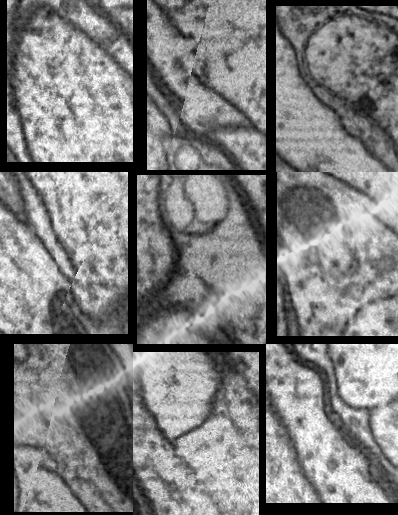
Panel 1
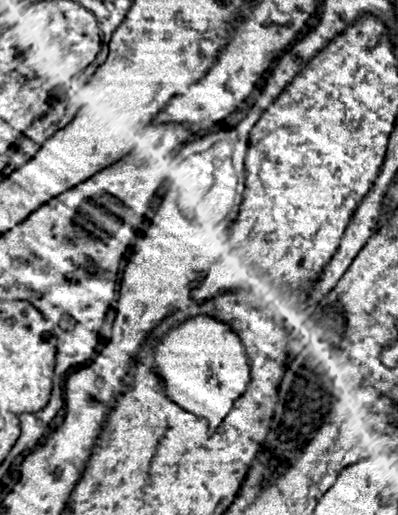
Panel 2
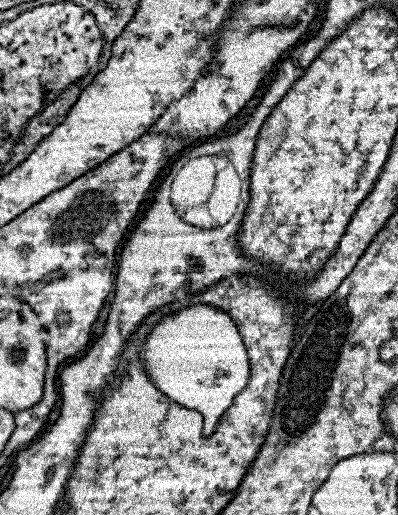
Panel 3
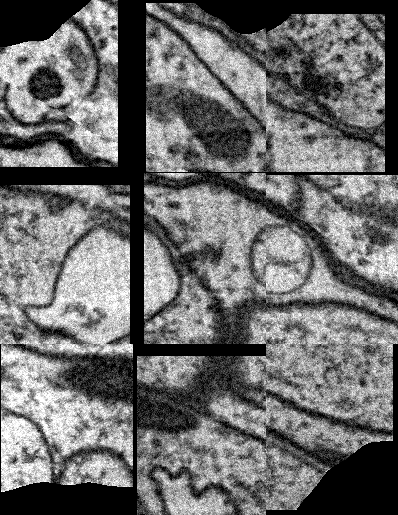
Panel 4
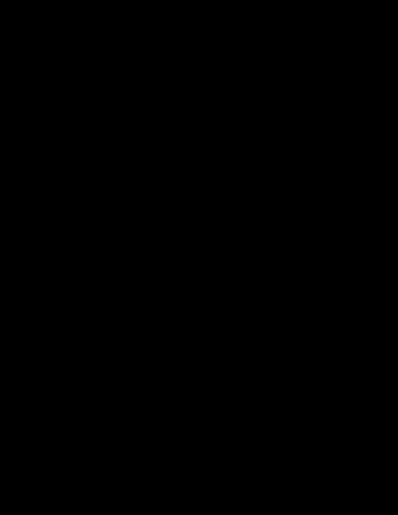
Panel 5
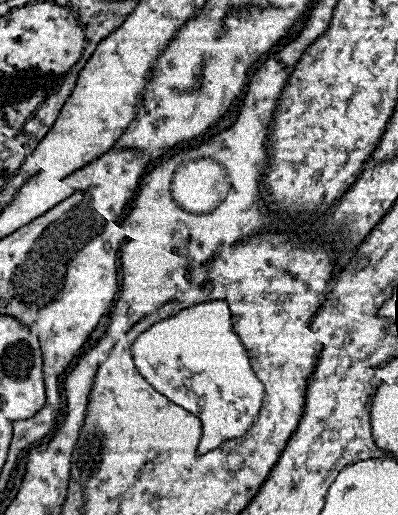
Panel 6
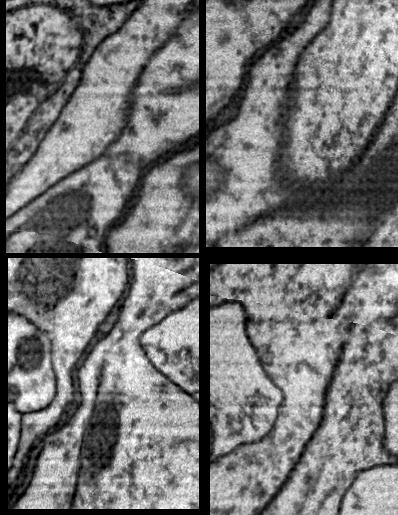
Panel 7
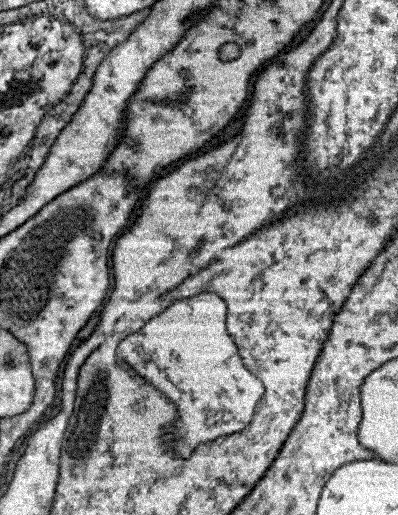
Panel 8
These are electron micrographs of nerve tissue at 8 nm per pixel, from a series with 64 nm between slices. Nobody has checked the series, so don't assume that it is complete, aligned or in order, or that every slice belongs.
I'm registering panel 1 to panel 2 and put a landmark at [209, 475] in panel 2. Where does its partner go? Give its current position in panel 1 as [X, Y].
[176, 492]

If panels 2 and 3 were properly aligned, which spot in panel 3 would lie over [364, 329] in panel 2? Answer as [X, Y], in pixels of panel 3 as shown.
[368, 333]

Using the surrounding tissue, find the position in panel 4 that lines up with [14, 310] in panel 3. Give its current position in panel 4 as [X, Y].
[89, 76]

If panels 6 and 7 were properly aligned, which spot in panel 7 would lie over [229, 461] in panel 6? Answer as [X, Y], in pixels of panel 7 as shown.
[243, 464]

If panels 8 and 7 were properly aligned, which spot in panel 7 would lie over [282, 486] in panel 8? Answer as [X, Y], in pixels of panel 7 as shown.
[304, 494]

